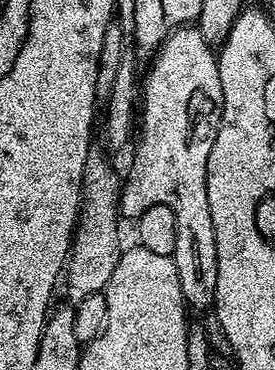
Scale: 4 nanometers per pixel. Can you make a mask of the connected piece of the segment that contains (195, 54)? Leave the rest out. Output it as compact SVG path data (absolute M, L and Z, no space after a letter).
M192 24L182 26L171 34L156 51L151 62L152 67L149 68L148 75L145 78L143 75L142 78L142 101L138 106L138 136L140 132L140 139L136 142L136 154L131 155L130 158L130 162L136 165L136 178L148 178L148 182L144 182L144 194L140 194L140 190L136 190L136 202L166 204L166 208L170 208L174 212L175 218L178 220L178 239L172 259L175 267L178 268L179 287L182 288L184 303L189 309L211 309L215 305L217 290L217 240L214 236L214 222L210 217L210 204L206 200L206 164L210 160L210 148L214 148L214 140L218 136L218 128L222 120L222 108L224 107L220 63L213 47L209 46L200 29Z

